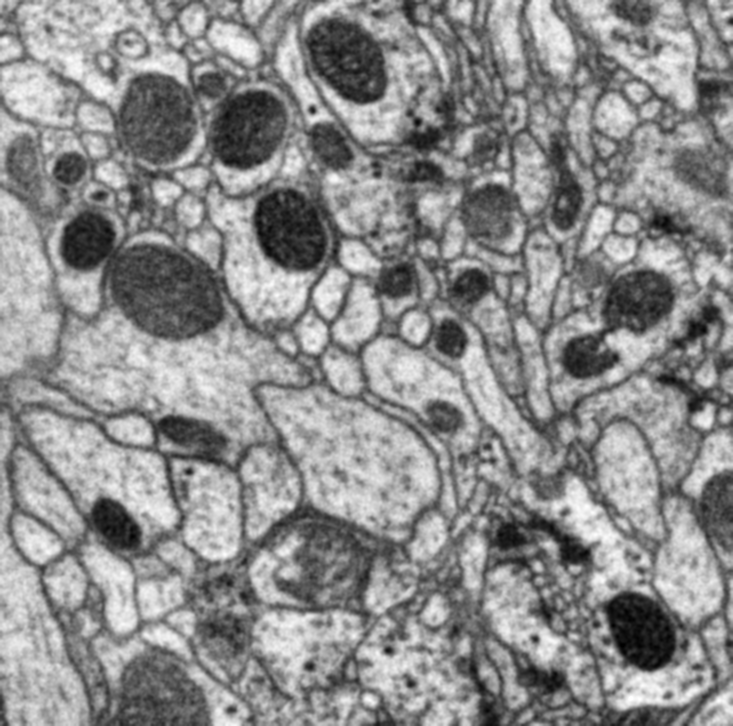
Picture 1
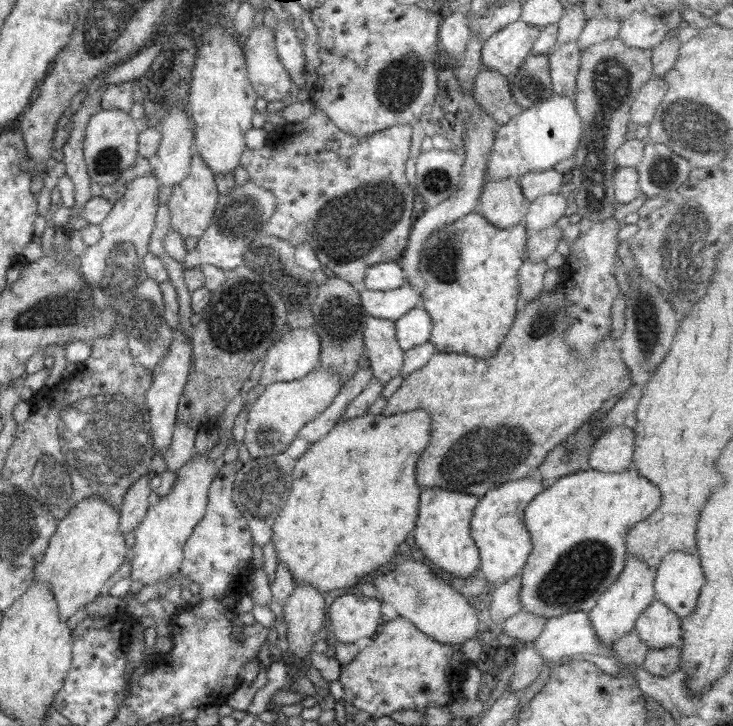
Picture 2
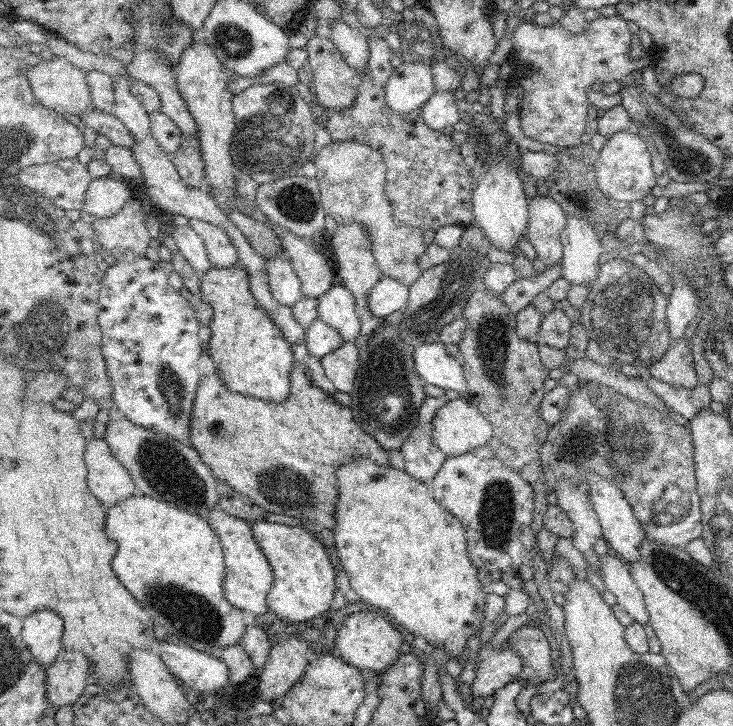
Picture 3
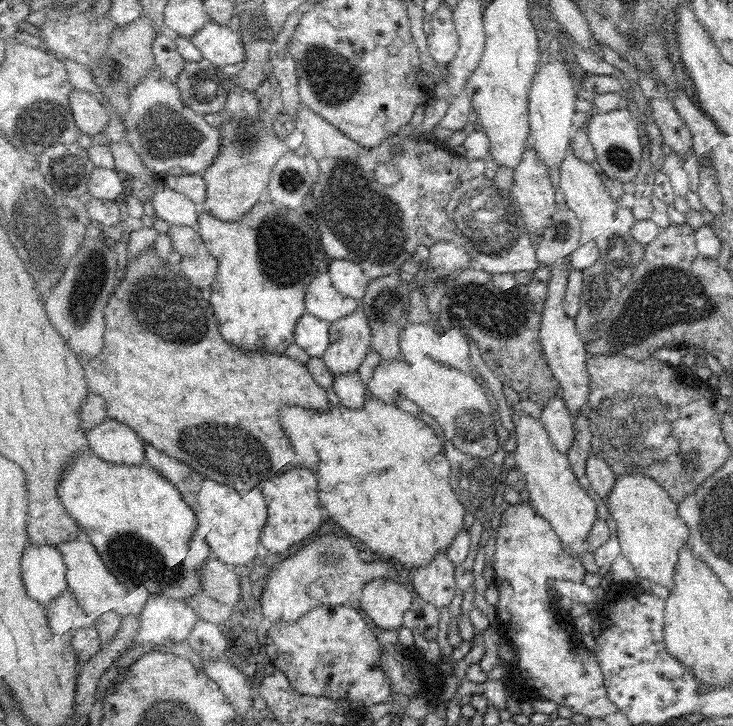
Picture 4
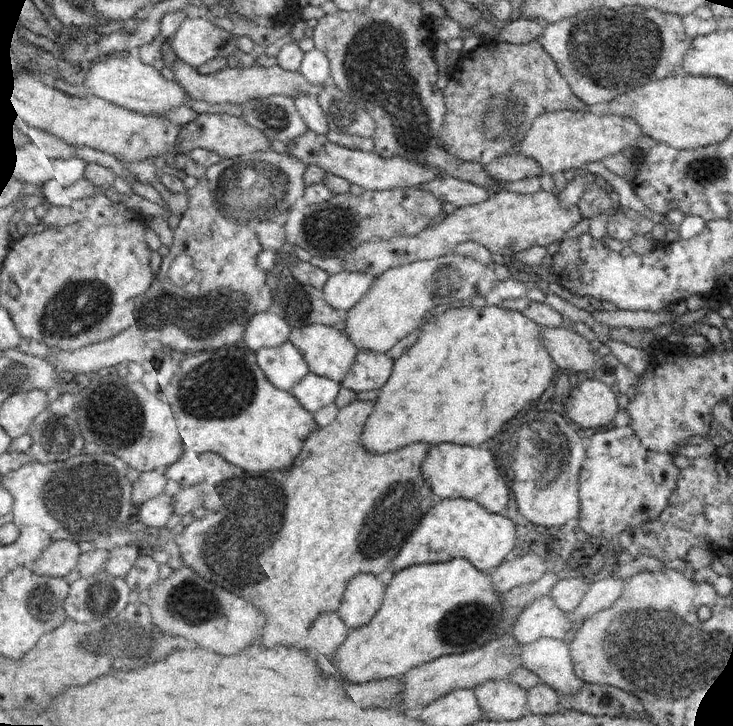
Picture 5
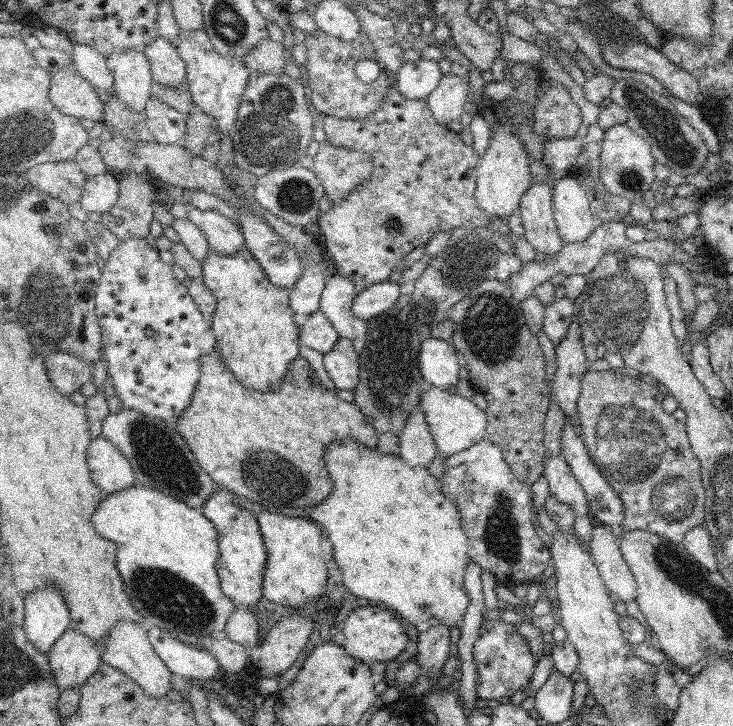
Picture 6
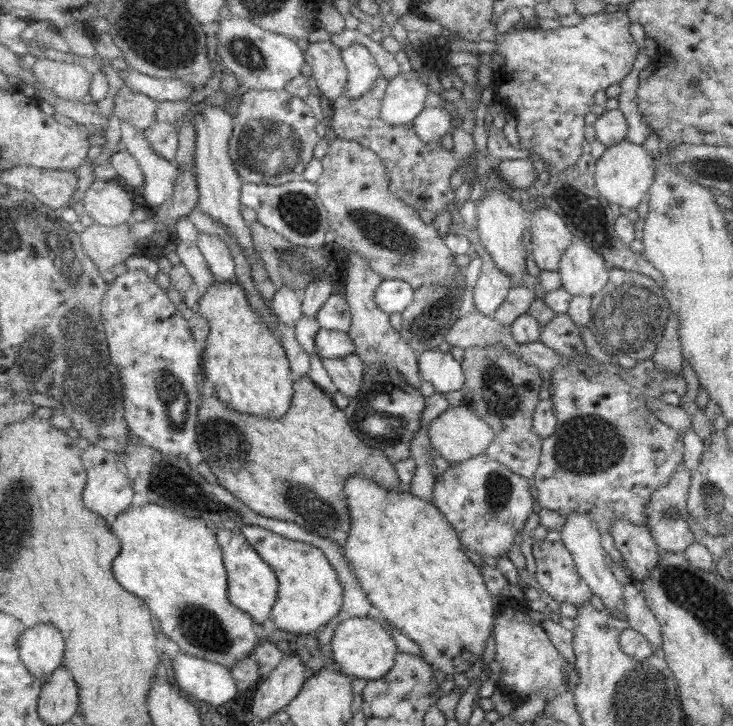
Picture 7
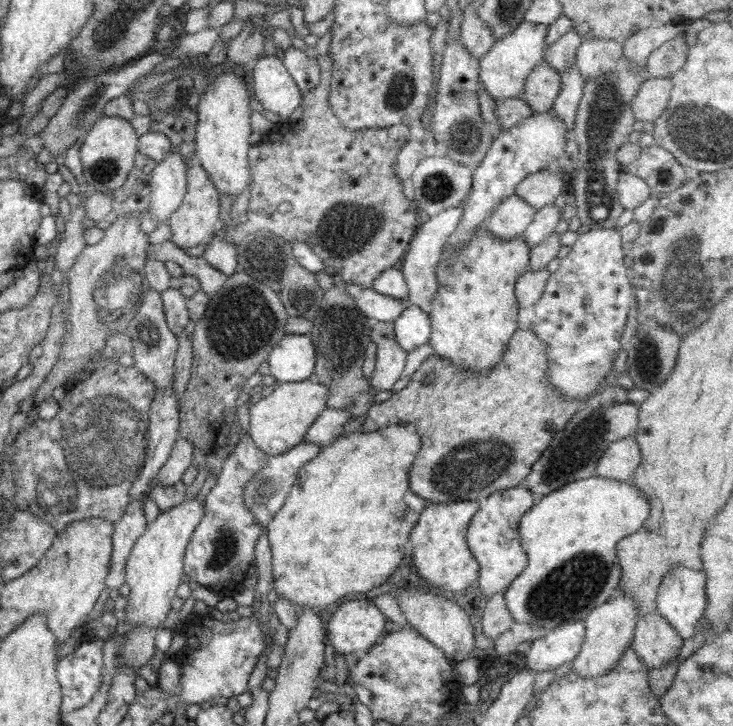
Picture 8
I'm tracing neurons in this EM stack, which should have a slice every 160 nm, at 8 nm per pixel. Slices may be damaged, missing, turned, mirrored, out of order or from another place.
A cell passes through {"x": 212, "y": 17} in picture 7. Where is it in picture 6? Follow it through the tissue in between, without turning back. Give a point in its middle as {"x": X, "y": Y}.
{"x": 189, "y": 11}

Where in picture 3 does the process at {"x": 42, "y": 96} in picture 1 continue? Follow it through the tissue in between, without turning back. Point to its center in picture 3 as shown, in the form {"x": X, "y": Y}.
{"x": 3, "y": 127}

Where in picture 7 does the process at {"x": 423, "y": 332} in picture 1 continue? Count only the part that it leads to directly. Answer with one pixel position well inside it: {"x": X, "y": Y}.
{"x": 446, "y": 375}

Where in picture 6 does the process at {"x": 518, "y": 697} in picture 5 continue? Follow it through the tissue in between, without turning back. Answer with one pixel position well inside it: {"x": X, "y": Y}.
{"x": 75, "y": 659}

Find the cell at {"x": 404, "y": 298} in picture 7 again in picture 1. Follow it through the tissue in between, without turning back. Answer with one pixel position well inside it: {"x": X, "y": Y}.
{"x": 329, "y": 298}

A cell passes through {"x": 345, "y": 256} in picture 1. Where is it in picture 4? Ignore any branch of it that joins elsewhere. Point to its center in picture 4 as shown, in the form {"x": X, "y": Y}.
{"x": 348, "y": 278}

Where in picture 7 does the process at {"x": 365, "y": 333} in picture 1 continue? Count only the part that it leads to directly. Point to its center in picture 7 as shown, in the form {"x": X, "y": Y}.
{"x": 348, "y": 374}

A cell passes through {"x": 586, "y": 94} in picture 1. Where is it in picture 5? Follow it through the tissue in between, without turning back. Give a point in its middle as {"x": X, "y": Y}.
{"x": 236, "y": 85}

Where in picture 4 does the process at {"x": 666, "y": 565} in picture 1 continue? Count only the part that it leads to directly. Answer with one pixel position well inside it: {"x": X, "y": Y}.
{"x": 704, "y": 629}

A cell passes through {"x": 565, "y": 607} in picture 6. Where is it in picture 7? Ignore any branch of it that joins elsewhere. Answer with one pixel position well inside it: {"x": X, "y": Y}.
{"x": 633, "y": 711}

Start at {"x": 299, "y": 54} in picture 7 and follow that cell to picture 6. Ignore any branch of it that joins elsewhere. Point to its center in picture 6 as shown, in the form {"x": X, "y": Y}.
{"x": 232, "y": 20}

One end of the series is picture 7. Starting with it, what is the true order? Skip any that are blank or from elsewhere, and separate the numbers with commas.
7, 3, 6, 8, 2, 4, 5, 1

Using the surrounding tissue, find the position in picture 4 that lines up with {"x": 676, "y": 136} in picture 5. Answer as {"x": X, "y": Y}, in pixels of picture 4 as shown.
{"x": 671, "y": 601}

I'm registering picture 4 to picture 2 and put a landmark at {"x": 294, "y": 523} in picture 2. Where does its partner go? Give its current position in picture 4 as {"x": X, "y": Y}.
{"x": 446, "y": 518}

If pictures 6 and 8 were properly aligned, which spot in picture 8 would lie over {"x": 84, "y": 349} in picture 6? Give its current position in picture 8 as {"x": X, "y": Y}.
{"x": 648, "y": 349}

